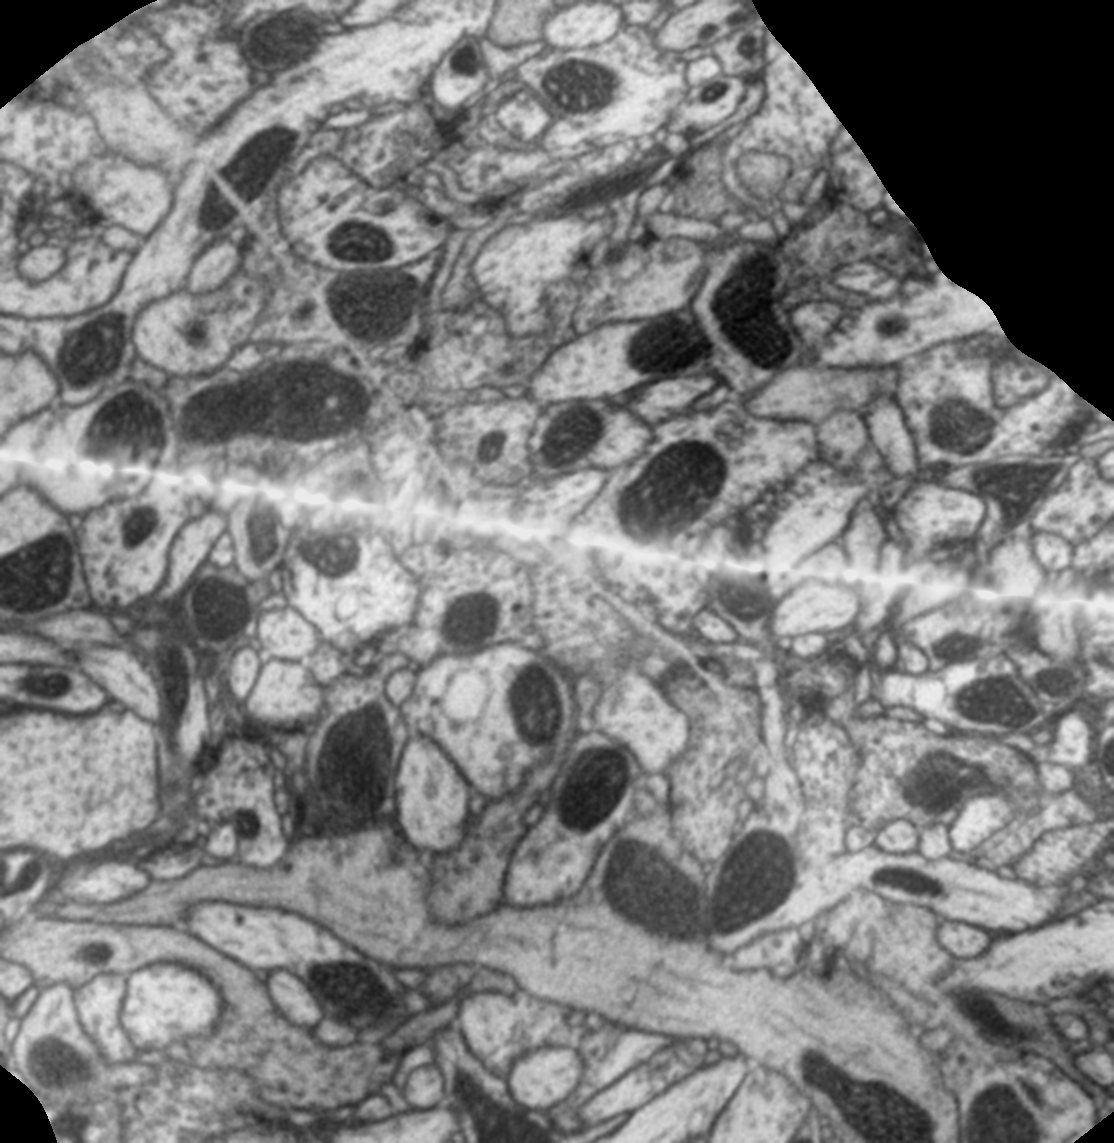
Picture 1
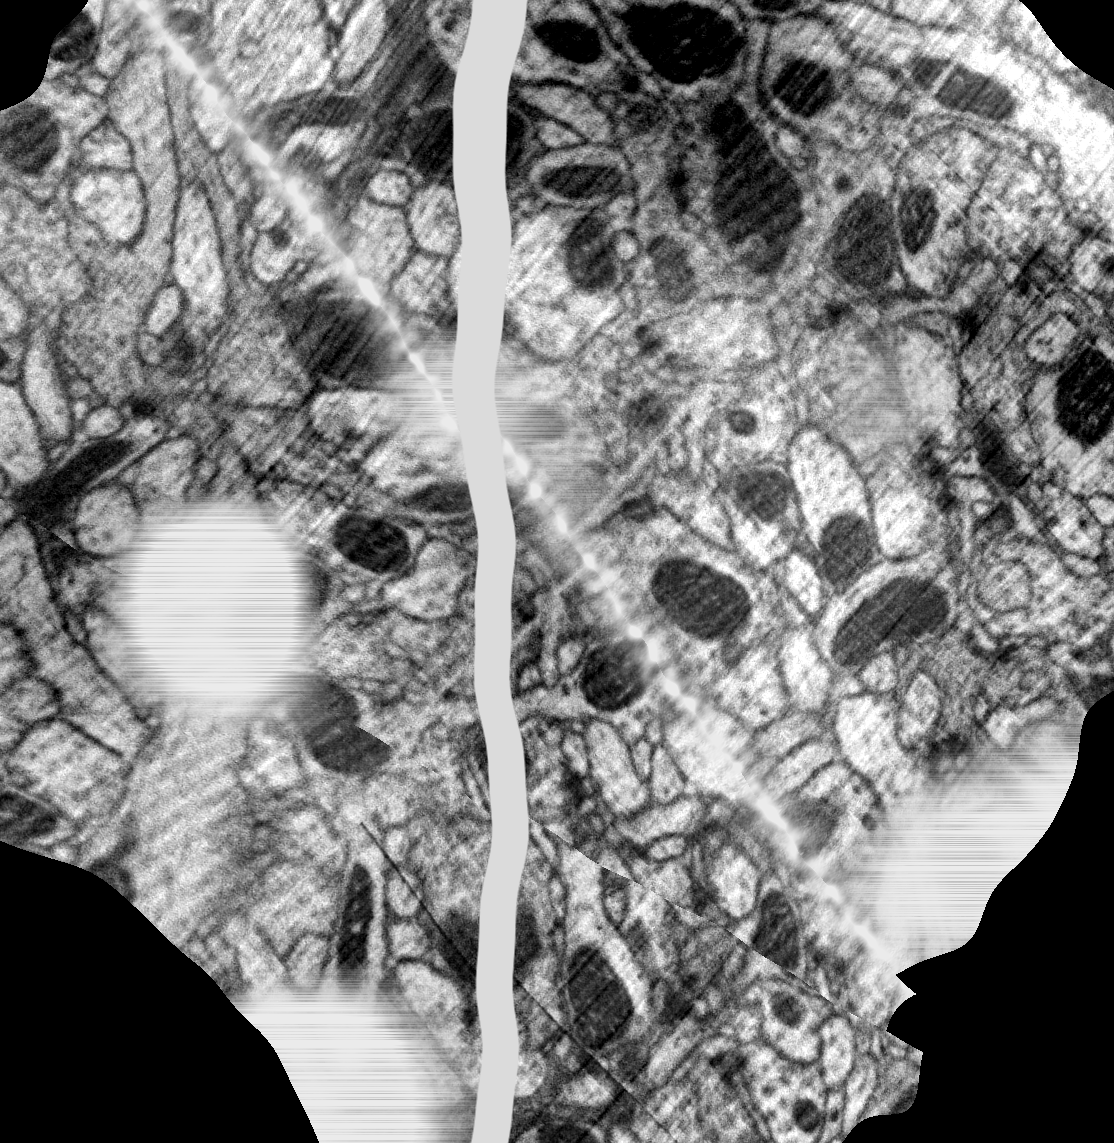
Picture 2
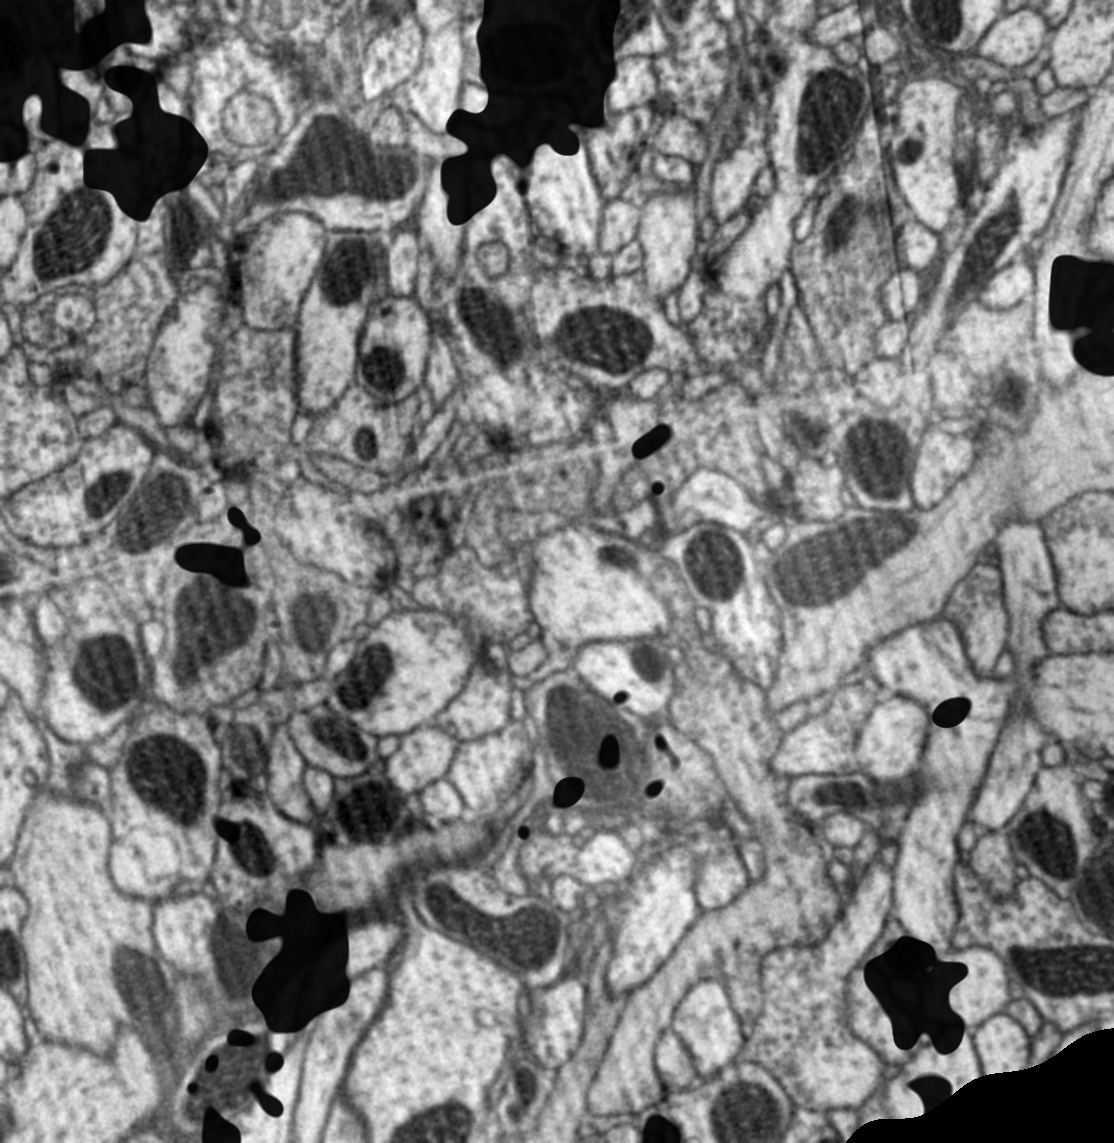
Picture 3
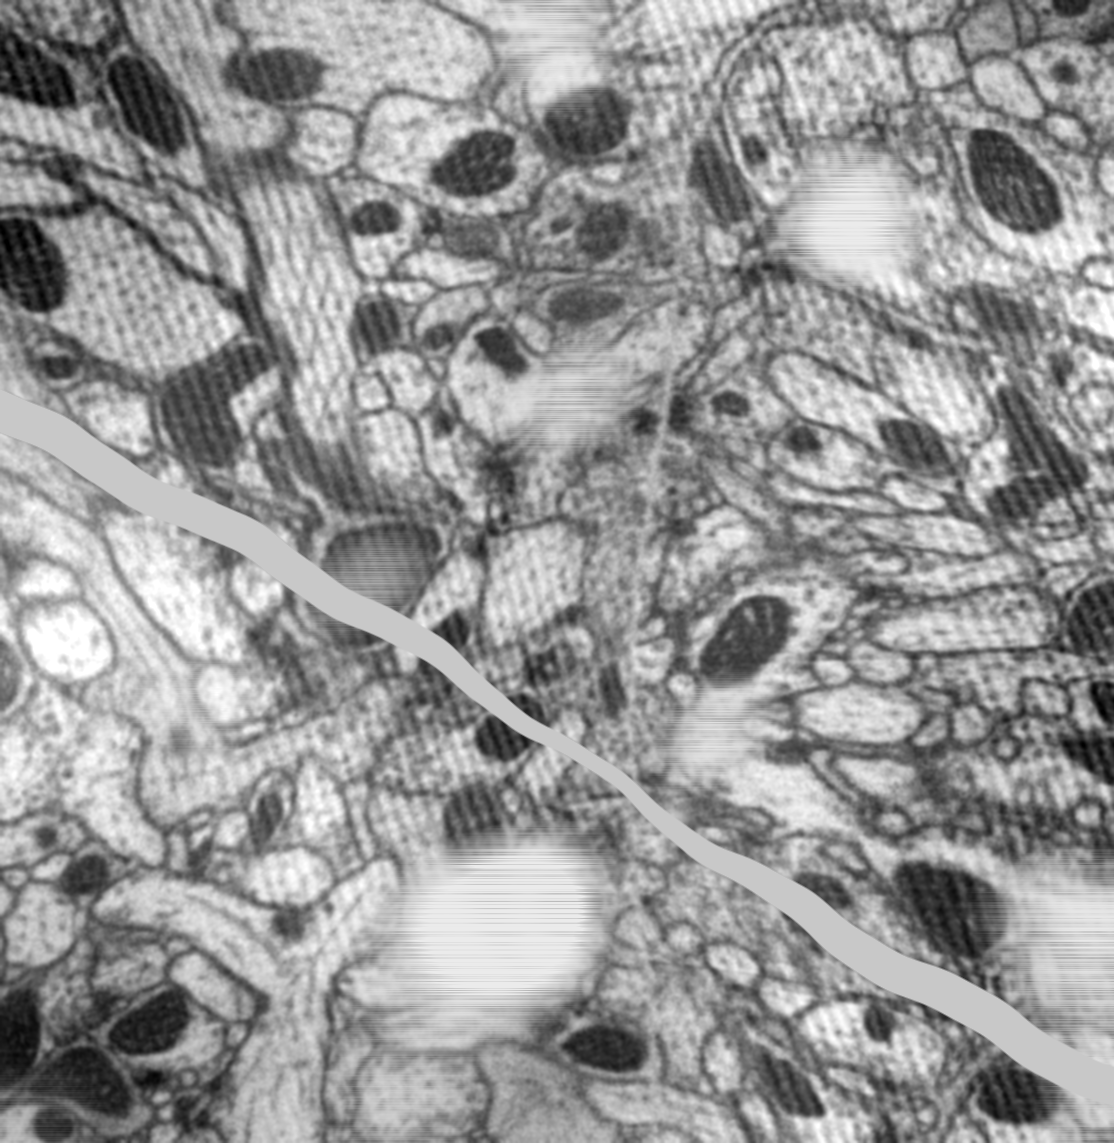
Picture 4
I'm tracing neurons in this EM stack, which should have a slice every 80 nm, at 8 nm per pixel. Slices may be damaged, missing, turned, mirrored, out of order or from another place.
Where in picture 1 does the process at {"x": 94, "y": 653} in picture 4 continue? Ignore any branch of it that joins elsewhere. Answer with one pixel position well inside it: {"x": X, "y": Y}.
{"x": 170, "y": 1001}

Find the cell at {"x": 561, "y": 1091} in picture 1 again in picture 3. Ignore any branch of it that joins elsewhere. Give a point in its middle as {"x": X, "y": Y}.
{"x": 891, "y": 742}

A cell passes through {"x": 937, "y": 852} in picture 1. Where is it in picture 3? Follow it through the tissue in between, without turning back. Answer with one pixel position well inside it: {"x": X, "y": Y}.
{"x": 918, "y": 245}

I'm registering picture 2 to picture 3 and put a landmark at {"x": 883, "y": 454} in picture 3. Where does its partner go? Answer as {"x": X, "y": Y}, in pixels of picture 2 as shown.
{"x": 342, "y": 739}

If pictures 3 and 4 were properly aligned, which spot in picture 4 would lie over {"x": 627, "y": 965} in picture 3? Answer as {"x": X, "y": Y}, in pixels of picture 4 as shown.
{"x": 144, "y": 558}

